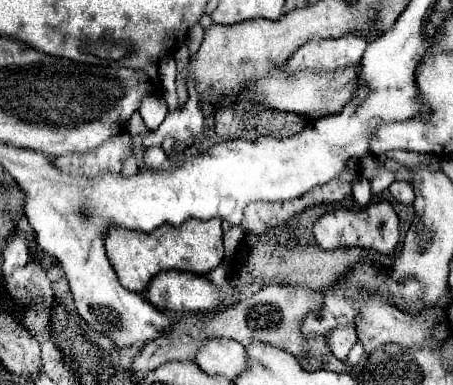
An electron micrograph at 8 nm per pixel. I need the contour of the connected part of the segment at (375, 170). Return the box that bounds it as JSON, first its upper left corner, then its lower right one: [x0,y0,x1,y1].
[361,156,393,194]

